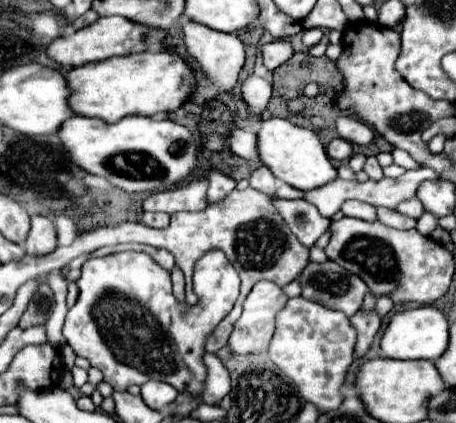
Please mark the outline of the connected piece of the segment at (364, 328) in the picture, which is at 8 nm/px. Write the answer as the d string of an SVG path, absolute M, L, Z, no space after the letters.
M361 309L361 311L357 311L349 321L351 321L351 325L353 325L355 331L357 331L355 355L361 357L361 355L367 353L367 349L369 349L373 337L375 337L375 333L379 331L379 327L381 327L381 317L379 317L377 309L371 309L371 311L363 311L363 309Z

